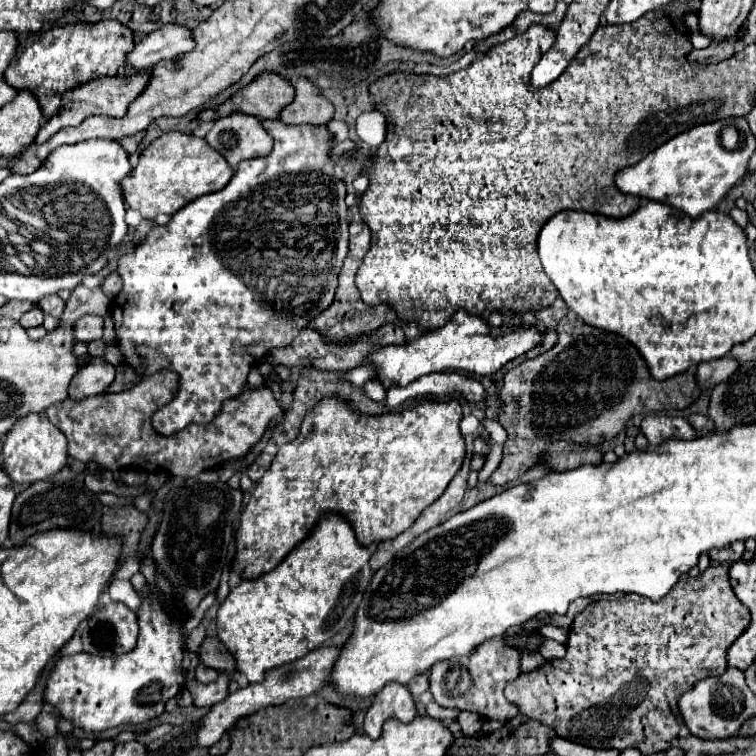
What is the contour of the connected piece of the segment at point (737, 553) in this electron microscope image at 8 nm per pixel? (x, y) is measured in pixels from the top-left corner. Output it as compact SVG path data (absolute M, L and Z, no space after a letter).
M737 543L737 545L731 545L729 549L713 549L713 553L709 553L709 557L717 563L735 563L741 559L743 551L745 551L745 545Z

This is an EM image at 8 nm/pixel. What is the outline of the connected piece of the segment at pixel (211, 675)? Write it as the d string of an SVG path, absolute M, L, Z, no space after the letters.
M199 663L199 667L197 667L197 673L195 673L195 679L197 681L201 681L201 683L211 683L211 681L215 681L217 679L217 671L215 669L211 669L211 667L207 667L207 665L203 665L203 663Z

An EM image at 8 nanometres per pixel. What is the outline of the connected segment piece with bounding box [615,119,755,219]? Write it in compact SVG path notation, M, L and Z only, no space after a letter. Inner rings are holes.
M745 119L715 121L713 125L697 125L681 133L681 137L673 137L673 141L667 141L665 145L661 145L661 149L649 153L645 161L639 161L629 169L621 169L621 173L617 173L615 177L615 185L623 193L669 205L697 219L699 215L717 209L725 193L733 185L737 185L737 181L743 179L743 175L747 173L747 161L753 153L755 153L755 137L749 131ZM725 127L735 127L739 133L735 149L725 149L721 145L721 129Z

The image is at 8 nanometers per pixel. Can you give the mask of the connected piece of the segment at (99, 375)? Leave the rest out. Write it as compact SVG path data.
M93 357L73 377L69 385L69 397L81 399L103 393L113 383L113 377L115 377L115 367L101 357Z

